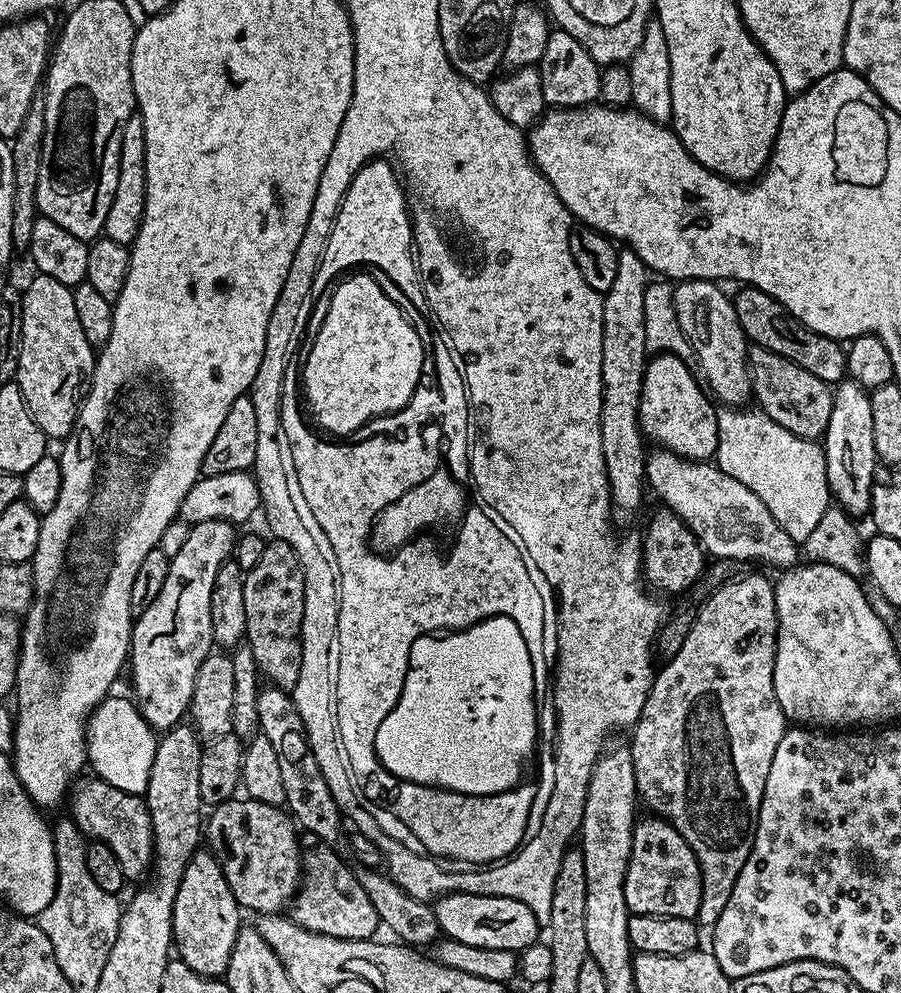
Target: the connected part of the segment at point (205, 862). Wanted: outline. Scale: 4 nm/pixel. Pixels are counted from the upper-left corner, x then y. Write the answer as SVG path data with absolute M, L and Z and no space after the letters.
M197 850L182 874L182 882L178 886L178 894L174 898L172 943L175 955L182 962L186 962L186 966L190 966L190 970L194 970L199 976L223 977L227 973L230 954L234 950L234 942L242 927L240 915L242 915L240 903L234 898L230 886L226 882L226 874L222 870L222 866L216 861L211 851Z

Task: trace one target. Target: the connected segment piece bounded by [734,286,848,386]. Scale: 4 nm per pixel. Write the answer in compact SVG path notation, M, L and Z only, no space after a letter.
M751 286L741 287L741 292L734 296L738 322L744 335L757 348L765 348L774 354L782 354L782 358L790 358L802 370L810 370L814 378L824 380L835 386L845 379L848 370L848 354L845 345L834 338L826 338L804 324L799 324L790 313L784 311L774 298Z

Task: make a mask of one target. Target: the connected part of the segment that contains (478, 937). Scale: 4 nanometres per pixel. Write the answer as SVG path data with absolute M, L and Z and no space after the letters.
M450 892L435 901L435 914L441 933L447 939L466 942L466 946L482 946L486 950L510 950L521 953L537 943L542 925L536 921L534 910L518 898L479 896L469 892Z

